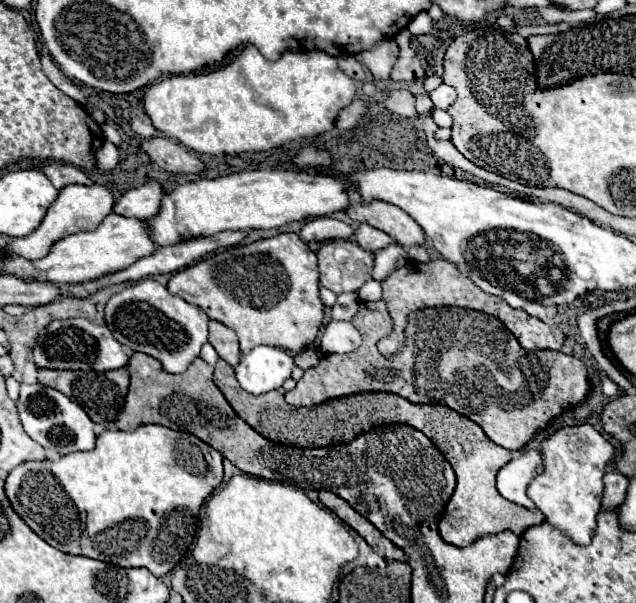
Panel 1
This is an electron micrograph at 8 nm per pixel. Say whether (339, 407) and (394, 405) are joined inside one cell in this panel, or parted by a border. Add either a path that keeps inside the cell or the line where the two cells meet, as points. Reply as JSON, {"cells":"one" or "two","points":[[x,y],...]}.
{"cells":"one","points":[[366,405]]}

